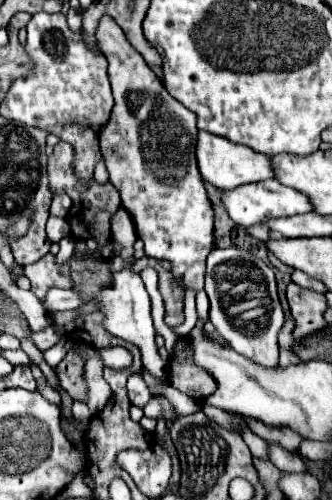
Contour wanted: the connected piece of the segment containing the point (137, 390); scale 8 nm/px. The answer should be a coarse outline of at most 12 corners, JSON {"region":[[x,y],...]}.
{"region":[[140,373],[128,377],[128,399],[144,407],[152,399]]}

